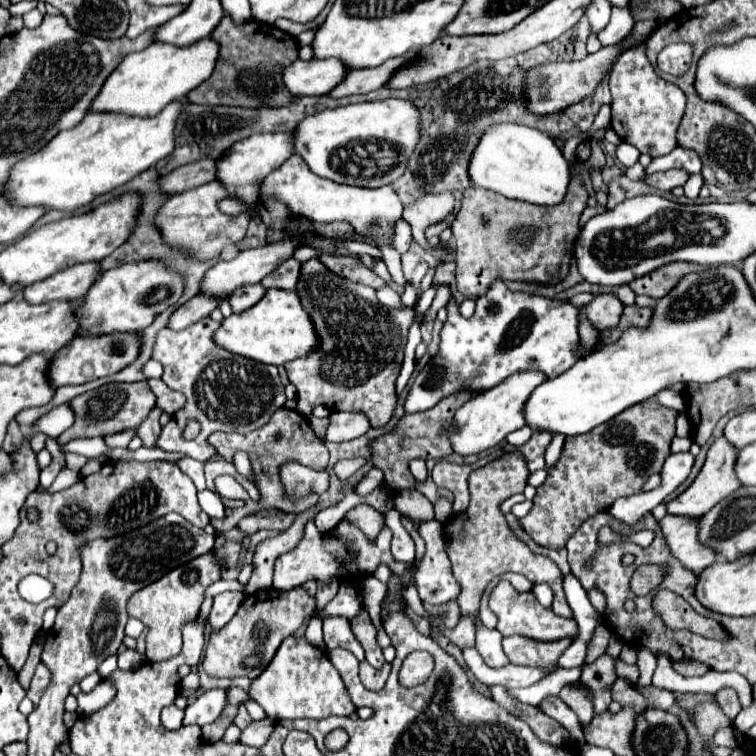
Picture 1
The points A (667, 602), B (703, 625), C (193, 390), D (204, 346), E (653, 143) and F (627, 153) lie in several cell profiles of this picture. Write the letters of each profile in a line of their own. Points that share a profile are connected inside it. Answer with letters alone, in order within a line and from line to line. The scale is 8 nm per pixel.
A B
C D
E
F

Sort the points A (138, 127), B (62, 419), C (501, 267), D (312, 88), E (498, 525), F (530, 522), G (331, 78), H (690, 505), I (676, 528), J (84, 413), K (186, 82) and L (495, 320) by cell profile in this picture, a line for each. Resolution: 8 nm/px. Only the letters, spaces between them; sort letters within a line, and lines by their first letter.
A
B
C
D G
E
F
H
I
J
K
L

